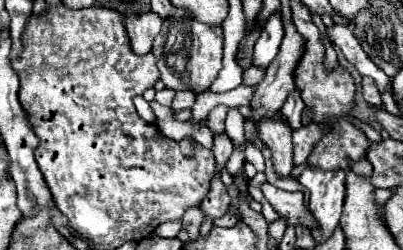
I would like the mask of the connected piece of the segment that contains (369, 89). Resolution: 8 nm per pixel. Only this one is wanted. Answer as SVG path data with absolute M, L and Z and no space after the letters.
M370 77L362 79L362 97L364 97L364 101L368 105L382 107L382 97L380 97L380 93L378 93L378 89L376 89L376 85L374 85L374 81Z

